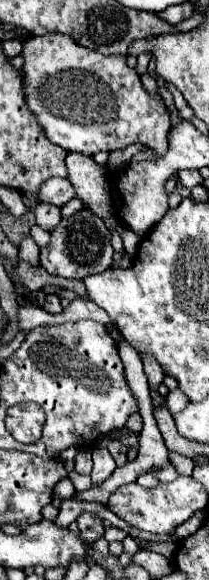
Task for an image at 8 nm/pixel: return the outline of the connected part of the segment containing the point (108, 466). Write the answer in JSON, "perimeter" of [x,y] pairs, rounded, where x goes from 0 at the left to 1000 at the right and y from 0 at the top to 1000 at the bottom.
{"perimeter":[[[507,772],[450,776],[440,790],[450,790],[450,807],[440,807],[431,821],[440,821],[450,834],[478,834],[507,824],[526,824],[526,817],[555,810],[555,797],[545,797],[545,790],[526,786],[526,779]]]}

